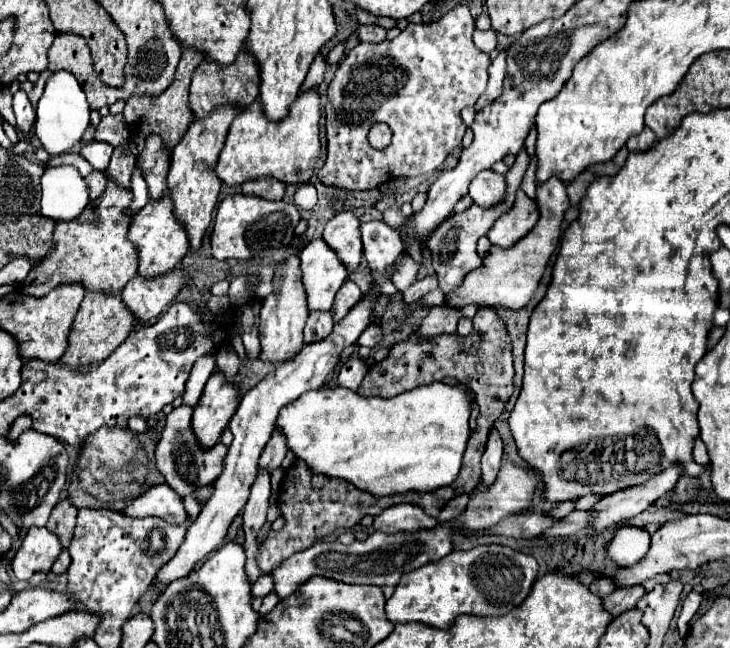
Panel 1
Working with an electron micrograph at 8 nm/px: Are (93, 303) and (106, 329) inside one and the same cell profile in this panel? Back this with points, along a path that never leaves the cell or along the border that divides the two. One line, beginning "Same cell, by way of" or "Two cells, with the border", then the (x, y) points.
Same cell, by way of (95, 320)

